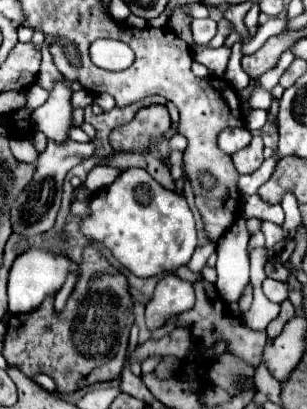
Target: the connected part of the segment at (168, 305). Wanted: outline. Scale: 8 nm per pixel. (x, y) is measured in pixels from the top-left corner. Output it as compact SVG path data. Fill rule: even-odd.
M174 274L164 276L154 290L152 300L146 304L148 330L156 330L164 326L172 316L190 310L194 300L194 288L190 282L184 282Z

